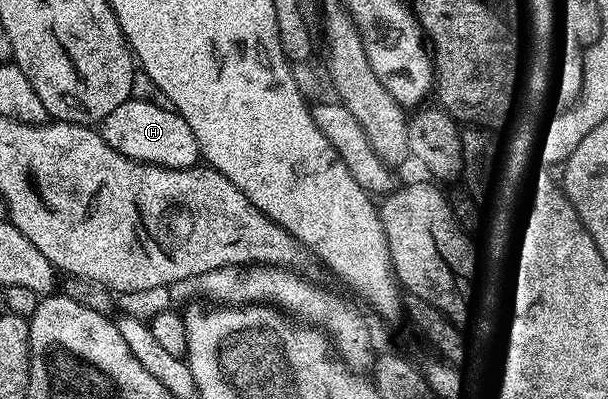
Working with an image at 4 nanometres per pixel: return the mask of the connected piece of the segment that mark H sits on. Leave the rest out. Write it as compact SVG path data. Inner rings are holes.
M130 98L118 106L118 110L110 110L106 118L99 125L98 131L111 148L118 150L118 154L126 154L126 158L140 160L144 164L160 164L164 168L195 168L201 159L200 148L196 145L192 131L181 116L171 107L163 103L151 104L148 100Z

